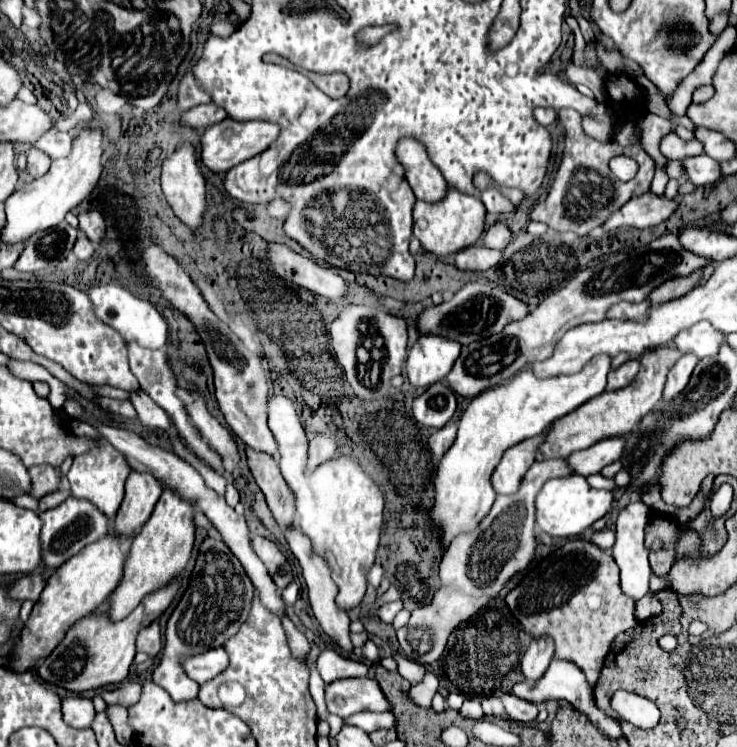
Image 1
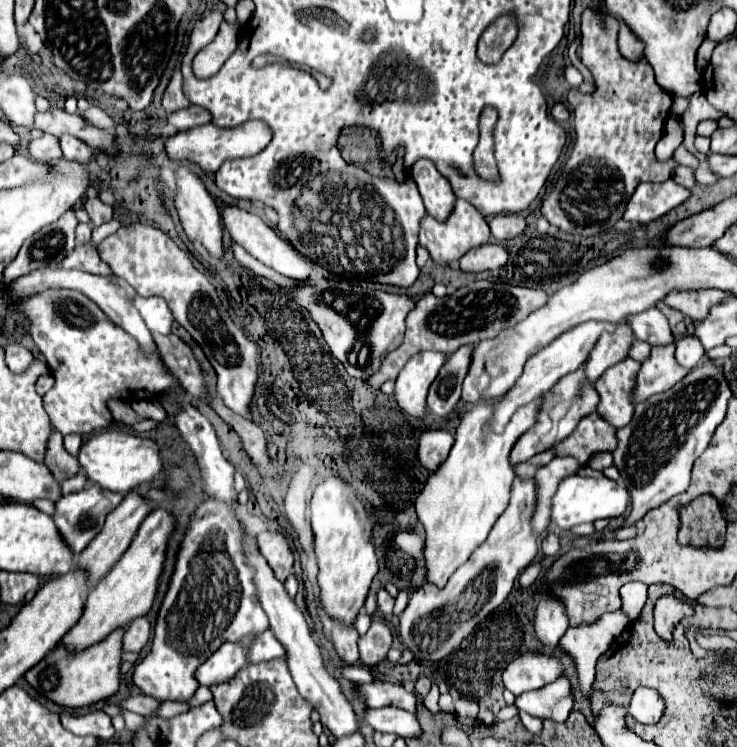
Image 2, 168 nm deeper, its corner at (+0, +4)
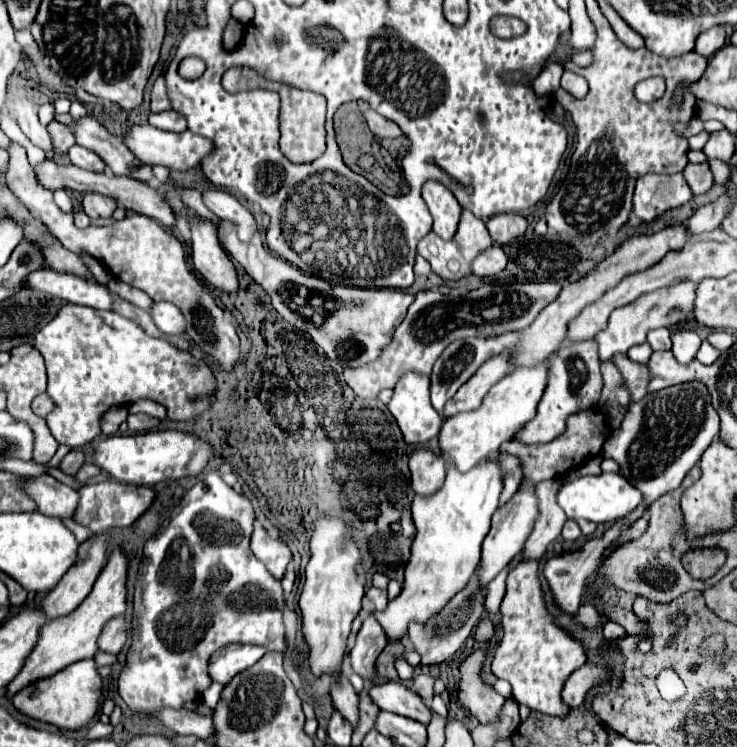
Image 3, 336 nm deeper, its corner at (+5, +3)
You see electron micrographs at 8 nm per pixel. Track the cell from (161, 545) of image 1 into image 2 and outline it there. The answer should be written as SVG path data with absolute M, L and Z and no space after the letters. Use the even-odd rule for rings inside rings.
M157 508L147 514L147 518L141 522L131 546L127 552L119 558L119 562L111 568L111 572L99 580L99 584L87 594L81 618L77 624L63 636L61 644L65 644L67 652L85 650L103 638L117 630L119 626L129 624L133 618L145 616L155 600L157 582L163 572L163 560L165 560L165 548L167 540L175 528L175 520L169 512Z

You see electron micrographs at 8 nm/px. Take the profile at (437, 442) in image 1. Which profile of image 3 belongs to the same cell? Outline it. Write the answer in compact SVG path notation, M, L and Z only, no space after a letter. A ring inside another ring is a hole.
M418 447L410 455L412 487L416 495L430 495L438 491L446 477L446 459L426 447Z

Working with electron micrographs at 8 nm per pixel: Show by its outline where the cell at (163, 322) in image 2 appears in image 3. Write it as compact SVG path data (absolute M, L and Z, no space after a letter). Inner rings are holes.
M168 301L154 303L150 309L150 315L156 323L156 327L166 335L180 335L184 331L184 317L180 309Z

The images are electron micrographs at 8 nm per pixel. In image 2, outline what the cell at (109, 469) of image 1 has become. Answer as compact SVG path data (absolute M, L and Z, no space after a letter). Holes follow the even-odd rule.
M117 430L103 432L103 434L89 438L81 446L79 462L91 482L99 484L101 488L121 492L121 494L127 494L129 490L133 490L145 482L151 482L163 468L163 462L159 456L159 446L153 440L135 436L135 434L117 432Z

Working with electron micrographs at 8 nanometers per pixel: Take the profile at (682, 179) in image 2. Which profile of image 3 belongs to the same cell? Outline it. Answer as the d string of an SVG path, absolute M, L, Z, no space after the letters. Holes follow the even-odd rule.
M688 163L684 169L684 179L694 195L702 195L712 187L712 173L706 163L700 163L700 165Z

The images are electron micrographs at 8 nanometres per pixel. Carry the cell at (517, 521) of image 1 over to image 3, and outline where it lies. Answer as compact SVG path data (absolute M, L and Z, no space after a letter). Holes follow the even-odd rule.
M476 569L474 577L466 583L466 587L458 591L436 617L428 619L428 623L412 621L408 625L408 639L414 645L414 651L420 653L422 665L440 665L462 647L462 643L468 639L468 635L478 625L484 613L484 599L486 599L486 587L480 583L478 569Z

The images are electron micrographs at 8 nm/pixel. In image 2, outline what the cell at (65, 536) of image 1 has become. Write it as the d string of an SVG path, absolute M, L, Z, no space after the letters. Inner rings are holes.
M89 484L85 490L81 492L73 492L73 494L65 494L59 502L57 502L57 512L53 516L63 540L73 546L73 550L79 554L87 544L89 540L93 540L101 528L103 528L103 522L105 522L105 516L123 500L123 494L119 492L111 492L111 490L103 490L101 486L95 486L95 484Z

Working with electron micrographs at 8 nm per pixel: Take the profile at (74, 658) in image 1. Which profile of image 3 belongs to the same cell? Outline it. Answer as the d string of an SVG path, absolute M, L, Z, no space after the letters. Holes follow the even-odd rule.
M94 659L76 661L52 677L44 677L26 685L12 697L12 703L24 715L62 729L86 727L86 723L98 713L102 705L102 677L98 675L98 665Z

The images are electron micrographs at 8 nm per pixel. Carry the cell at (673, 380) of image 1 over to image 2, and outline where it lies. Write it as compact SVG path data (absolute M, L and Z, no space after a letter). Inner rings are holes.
M683 336L683 338L675 340L675 346L677 346L675 358L685 368L695 368L701 362L701 358L705 356L705 348L701 346L697 336Z

